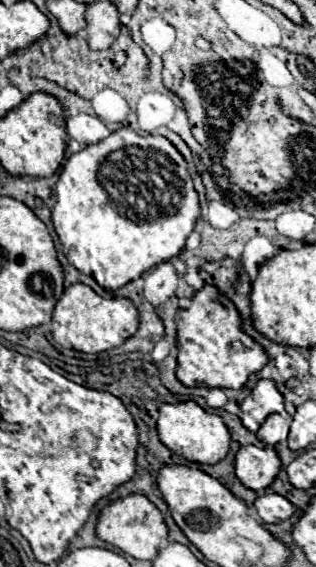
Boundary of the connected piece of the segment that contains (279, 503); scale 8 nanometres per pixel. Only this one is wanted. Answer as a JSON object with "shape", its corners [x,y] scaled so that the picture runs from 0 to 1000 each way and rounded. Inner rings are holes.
{"shape":[[[839,869],[839,873],[813,877],[801,894],[820,905],[820,915],[832,922],[883,922],[927,908],[927,891],[877,869]]]}

